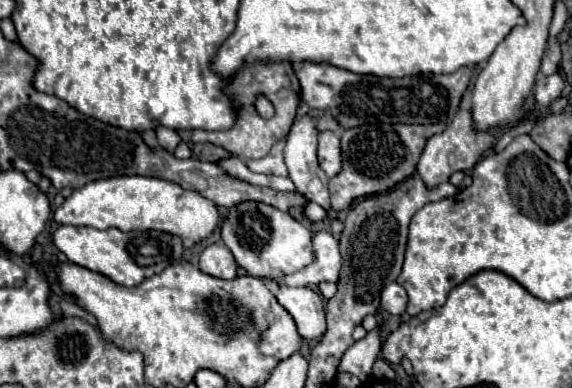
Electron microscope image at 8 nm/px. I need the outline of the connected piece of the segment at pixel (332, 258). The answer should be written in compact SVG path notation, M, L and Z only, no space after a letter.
M318 231L312 237L314 243L314 261L292 275L286 275L280 283L282 285L318 285L322 281L338 281L342 259L338 251L338 241L328 231Z

